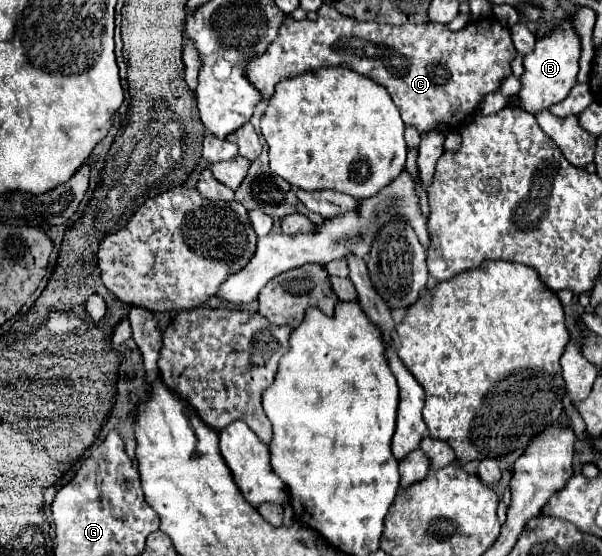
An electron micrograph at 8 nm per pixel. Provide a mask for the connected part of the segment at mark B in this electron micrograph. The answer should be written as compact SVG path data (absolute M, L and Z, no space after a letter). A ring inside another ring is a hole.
M572 17L564 19L562 23L558 23L554 35L538 39L534 51L524 57L524 73L520 77L522 89L516 95L518 99L508 103L508 107L522 109L526 113L538 115L540 111L548 109L550 105L566 99L570 89L576 85L578 59L580 59L580 41L578 41L578 35L574 33L570 21L572 21Z

